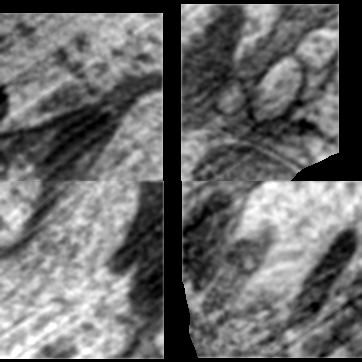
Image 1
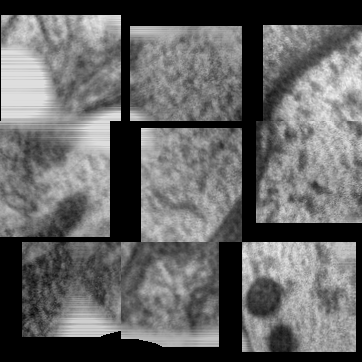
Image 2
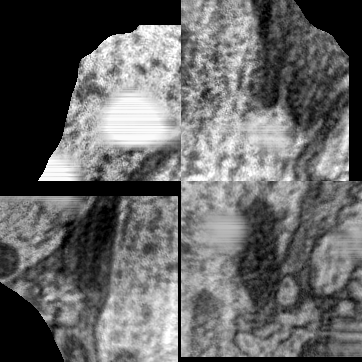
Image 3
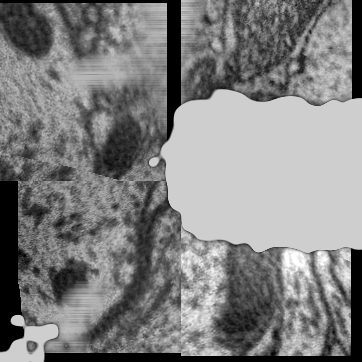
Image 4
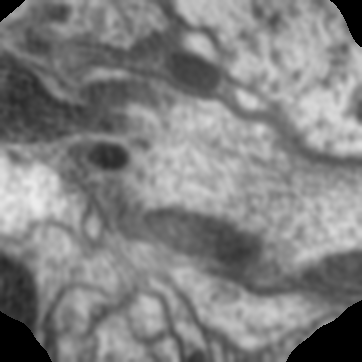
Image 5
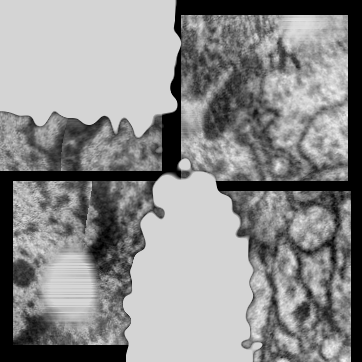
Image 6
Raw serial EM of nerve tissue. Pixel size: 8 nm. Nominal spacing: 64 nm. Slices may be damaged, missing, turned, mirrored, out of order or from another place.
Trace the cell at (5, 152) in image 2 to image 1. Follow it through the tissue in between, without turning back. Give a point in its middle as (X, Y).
(231, 101)

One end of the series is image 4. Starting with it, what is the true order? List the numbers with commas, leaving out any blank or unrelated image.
4, 5, 6, 2, 3, 1

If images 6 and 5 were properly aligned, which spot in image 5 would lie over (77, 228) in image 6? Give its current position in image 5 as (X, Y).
(288, 117)

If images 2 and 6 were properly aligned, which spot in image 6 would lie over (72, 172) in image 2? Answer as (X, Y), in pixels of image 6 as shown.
(224, 154)

